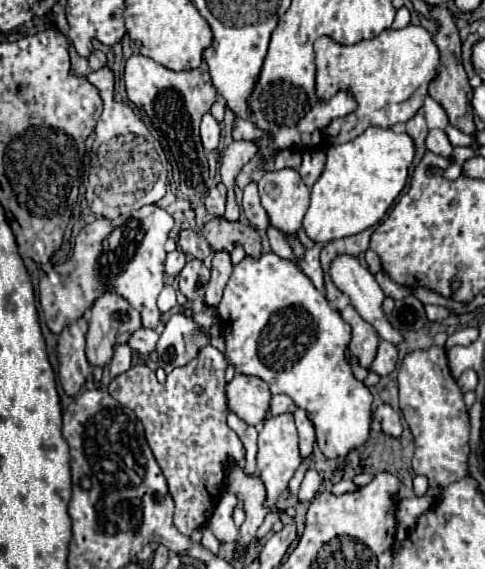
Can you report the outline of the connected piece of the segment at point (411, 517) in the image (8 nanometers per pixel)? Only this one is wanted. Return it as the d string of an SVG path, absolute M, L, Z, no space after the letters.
M431 487L425 497L401 499L397 505L397 539L405 539L413 529L421 513L425 513L437 499L439 489Z

